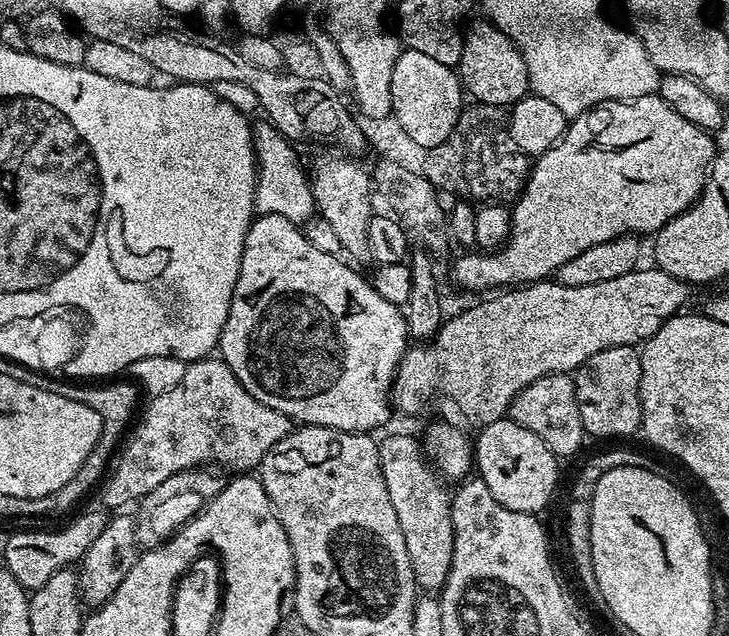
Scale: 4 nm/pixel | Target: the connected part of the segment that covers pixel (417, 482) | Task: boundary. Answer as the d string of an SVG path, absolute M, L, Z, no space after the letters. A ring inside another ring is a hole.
M396 432L385 440L381 439L379 445L382 478L386 478L390 503L398 513L398 526L402 526L402 538L406 538L406 554L410 554L414 578L421 589L439 590L452 569L454 550L449 489L444 489L445 481L430 463L425 447L417 437L415 440L404 432Z

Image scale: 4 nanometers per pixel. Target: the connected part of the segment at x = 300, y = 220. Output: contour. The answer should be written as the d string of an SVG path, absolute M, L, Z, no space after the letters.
M271 123L256 124L256 212L262 216L278 214L294 225L304 226L316 212L309 173L300 165L300 156L292 149L293 141L283 136Z

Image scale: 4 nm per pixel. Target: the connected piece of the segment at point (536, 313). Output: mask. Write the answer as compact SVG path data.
M649 266L649 268L644 267L637 267L636 271L630 274L622 274L622 278L610 278L610 282L598 282L594 286L562 286L561 284L557 284L555 279L552 278L528 282L523 286L516 286L511 290L504 290L499 294L493 295L496 296L493 300L484 300L481 304L476 304L473 308L468 308L465 312L458 313L453 320L445 319L440 325L439 332L431 340L420 342L415 346L409 347L408 351L400 359L400 365L396 371L396 381L392 384L391 403L395 407L397 404L404 412L420 412L435 396L445 396L466 419L473 420L476 426L483 426L495 420L505 419L509 415L513 398L523 388L530 386L530 382L534 382L538 378L549 376L555 372L565 374L575 373L576 369L582 367L591 356L607 348L643 345L644 341L650 339L662 327L664 321L677 315L683 309L680 307L687 302L688 292L690 292L689 285L685 284L683 280L666 274L661 268L655 266Z

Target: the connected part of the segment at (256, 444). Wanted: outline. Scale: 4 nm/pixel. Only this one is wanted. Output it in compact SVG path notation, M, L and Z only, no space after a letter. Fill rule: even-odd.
M219 358L191 361L182 382L174 386L174 390L166 390L166 394L153 396L147 402L140 432L127 437L118 463L99 489L98 497L105 509L120 510L127 500L143 500L175 472L221 464L232 474L251 473L264 455L294 428L288 417L258 402L258 398L238 382L234 370Z

